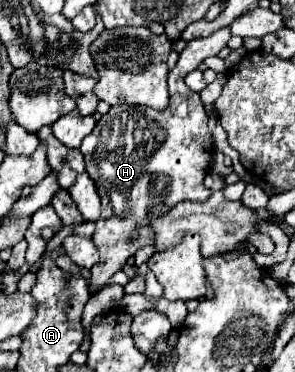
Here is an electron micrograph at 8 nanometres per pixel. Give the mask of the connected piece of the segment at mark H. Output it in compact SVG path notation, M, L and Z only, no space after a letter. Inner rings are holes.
M225 27L205 39L193 39L187 43L185 51L179 55L175 69L167 77L169 105L165 111L155 111L151 107L131 107L131 105L111 107L109 113L105 113L97 121L93 133L81 143L79 151L85 157L85 171L93 177L101 197L101 217L95 221L95 235L93 235L93 243L99 249L101 261L91 269L91 279L89 279L91 295L101 291L107 285L107 281L119 271L119 267L125 265L125 261L137 253L137 249L155 243L155 233L151 229L153 219L163 217L169 209L173 209L181 201L205 201L211 195L211 189L205 189L203 179L209 173L213 157L213 135L207 127L207 113L203 109L199 93L193 93L183 83L183 77L189 71L197 69L209 55L217 55L227 45L229 39L231 33L229 27ZM135 229L139 229L141 233L137 239L131 239L131 233Z

